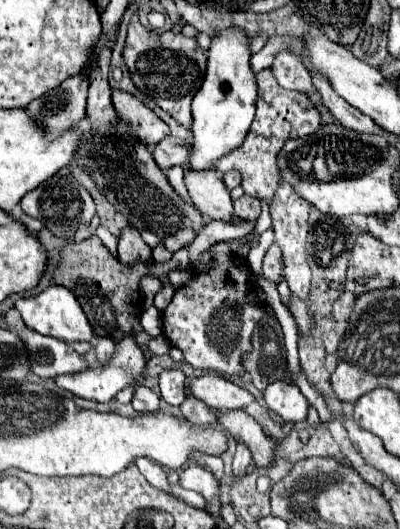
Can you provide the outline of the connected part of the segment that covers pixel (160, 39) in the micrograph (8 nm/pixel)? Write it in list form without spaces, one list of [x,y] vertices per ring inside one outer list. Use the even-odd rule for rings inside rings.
[[[134,20],[128,26],[124,62],[132,74],[134,84],[140,90],[146,88],[146,96],[150,96],[158,106],[162,106],[162,110],[166,110],[172,118],[190,128],[192,124],[190,102],[198,86],[202,86],[202,78],[206,74],[206,54],[196,44],[196,40],[174,30],[156,34]]]

